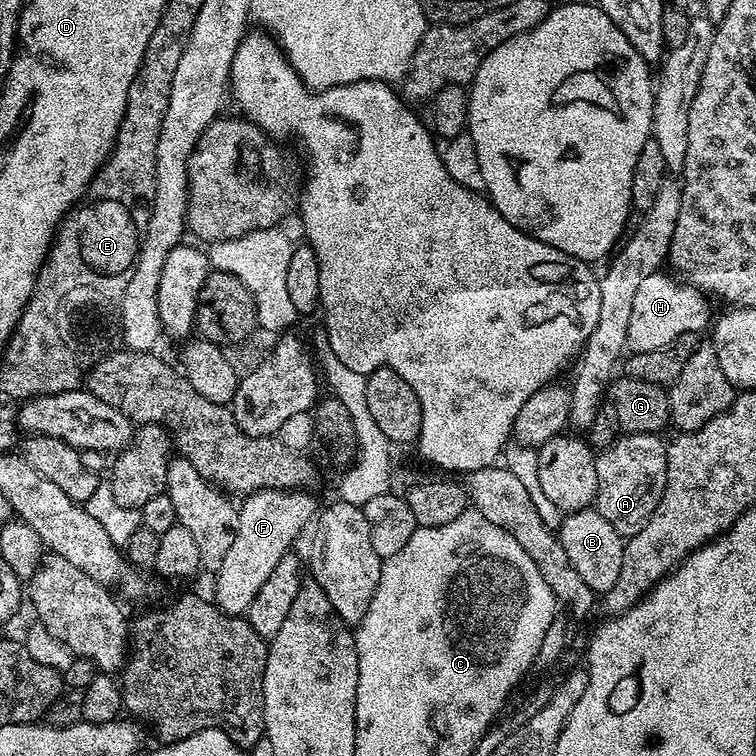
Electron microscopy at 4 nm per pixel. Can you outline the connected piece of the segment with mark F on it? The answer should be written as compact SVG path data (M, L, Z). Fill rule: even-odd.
M262 489L261 492L255 492L252 495L245 495L243 497L242 502L244 502L244 505L239 505L238 508L238 534L234 536L234 543L230 546L230 551L226 554L224 560L222 560L221 566L214 576L214 578L216 578L216 586L212 596L216 607L220 609L221 612L226 613L228 616L241 616L247 613L250 603L254 600L255 594L258 594L258 590L262 588L263 582L266 582L271 571L274 570L274 567L276 567L278 562L281 561L281 558L283 558L288 552L293 551L294 545L292 545L292 543L299 538L300 531L302 531L308 523L309 527L309 525L317 519L318 507L316 508L316 500L310 493L312 492L308 490L284 491L282 489Z

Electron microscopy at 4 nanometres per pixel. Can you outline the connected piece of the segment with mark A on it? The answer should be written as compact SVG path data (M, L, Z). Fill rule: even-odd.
M627 433L596 456L598 490L594 509L625 540L646 526L665 492L668 444L662 439L657 433Z

